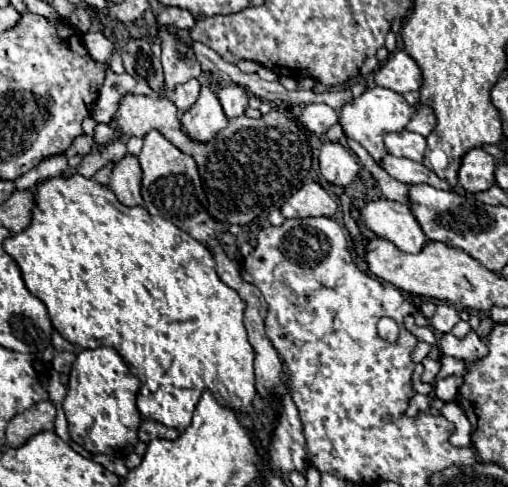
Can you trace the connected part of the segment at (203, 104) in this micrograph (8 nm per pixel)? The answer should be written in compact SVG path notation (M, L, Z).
M202 87L202 93L198 101L182 115L180 119L182 131L198 143L208 143L216 137L226 125L228 119L222 113L222 107L218 105L216 93L210 91L210 87Z

